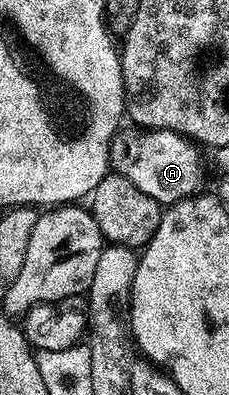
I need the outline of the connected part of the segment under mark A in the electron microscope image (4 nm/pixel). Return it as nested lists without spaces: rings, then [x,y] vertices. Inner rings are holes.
[[[165,129],[124,132],[117,132],[112,140],[108,159],[111,168],[130,179],[138,191],[150,195],[150,199],[154,199],[161,207],[186,201],[201,192],[200,180],[204,177],[204,169],[200,166],[201,150],[187,137]]]

